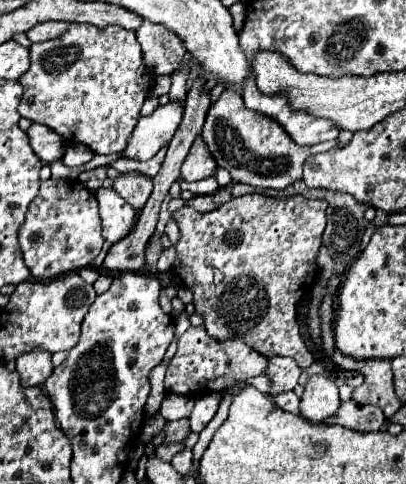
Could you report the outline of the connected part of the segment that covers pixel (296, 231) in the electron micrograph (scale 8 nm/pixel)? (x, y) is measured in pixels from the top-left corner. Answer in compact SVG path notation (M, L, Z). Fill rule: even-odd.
M245 194L237 196L231 202L225 202L217 210L197 212L191 206L183 206L175 212L175 220L179 224L179 240L175 244L177 258L173 262L173 270L183 278L185 286L193 292L195 312L205 318L207 332L217 340L243 338L247 346L257 350L259 354L271 356L291 356L301 368L313 364L313 354L307 350L297 324L295 304L301 296L311 292L317 266L315 258L321 246L321 236L325 230L325 210L327 202L309 200L301 194L289 198L269 198L263 194ZM251 276L251 286L239 288L239 280L247 280Z

